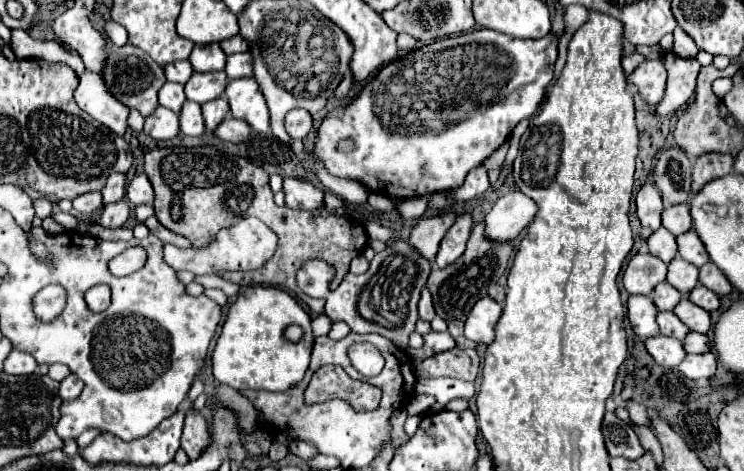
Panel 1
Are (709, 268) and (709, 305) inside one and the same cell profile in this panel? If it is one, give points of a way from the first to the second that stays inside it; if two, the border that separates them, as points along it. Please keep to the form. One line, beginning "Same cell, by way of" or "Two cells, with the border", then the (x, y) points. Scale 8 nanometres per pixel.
Two cells, with the border (699, 282), (702, 285), (704, 285), (704, 287), (711, 289), (712, 291), (714, 291), (714, 293), (717, 293), (721, 297)

